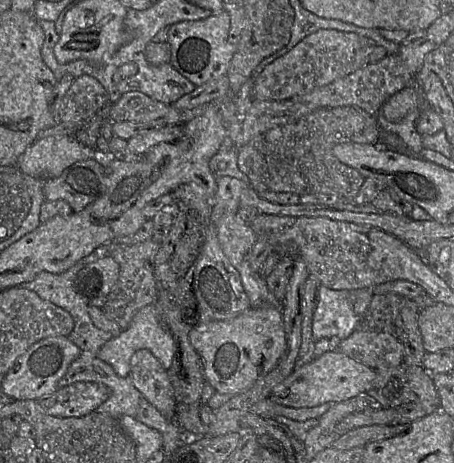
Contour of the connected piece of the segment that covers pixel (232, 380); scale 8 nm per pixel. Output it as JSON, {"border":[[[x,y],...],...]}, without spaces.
{"border":[[[282,304],[253,306],[231,320],[198,323],[189,338],[202,358],[207,383],[222,394],[241,394],[273,370],[287,350]]]}

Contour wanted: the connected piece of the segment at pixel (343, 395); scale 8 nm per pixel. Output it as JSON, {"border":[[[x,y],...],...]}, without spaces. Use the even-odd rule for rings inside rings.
{"border":[[[329,351],[293,372],[272,391],[271,398],[291,408],[315,407],[339,403],[366,394],[376,379],[376,371],[339,351]]]}

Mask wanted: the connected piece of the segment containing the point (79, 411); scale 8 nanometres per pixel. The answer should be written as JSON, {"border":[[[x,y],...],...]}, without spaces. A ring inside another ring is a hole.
{"border":[[[83,381],[58,388],[55,393],[38,401],[51,416],[83,417],[96,411],[110,394],[111,390],[101,383]]]}

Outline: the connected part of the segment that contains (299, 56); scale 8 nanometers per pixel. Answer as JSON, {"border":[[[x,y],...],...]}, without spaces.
{"border":[[[321,29],[305,37],[285,55],[267,65],[254,76],[253,100],[284,100],[296,98],[312,90],[330,84],[336,79],[347,76],[370,63],[370,55],[377,44],[370,38],[334,29]]]}

